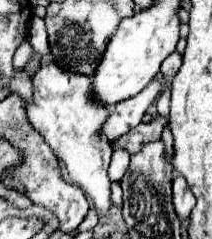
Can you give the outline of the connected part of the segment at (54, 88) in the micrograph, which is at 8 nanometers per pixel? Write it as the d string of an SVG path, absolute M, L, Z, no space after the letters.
M51 59L35 71L33 99L25 103L25 111L33 129L41 133L59 161L65 163L71 181L85 191L85 195L93 201L93 207L97 207L99 211L107 211L111 201L111 179L107 177L111 145L101 139L99 131L109 115L109 107L93 101L89 89L91 79L87 75L61 71L61 67L57 67L57 63L53 63Z

